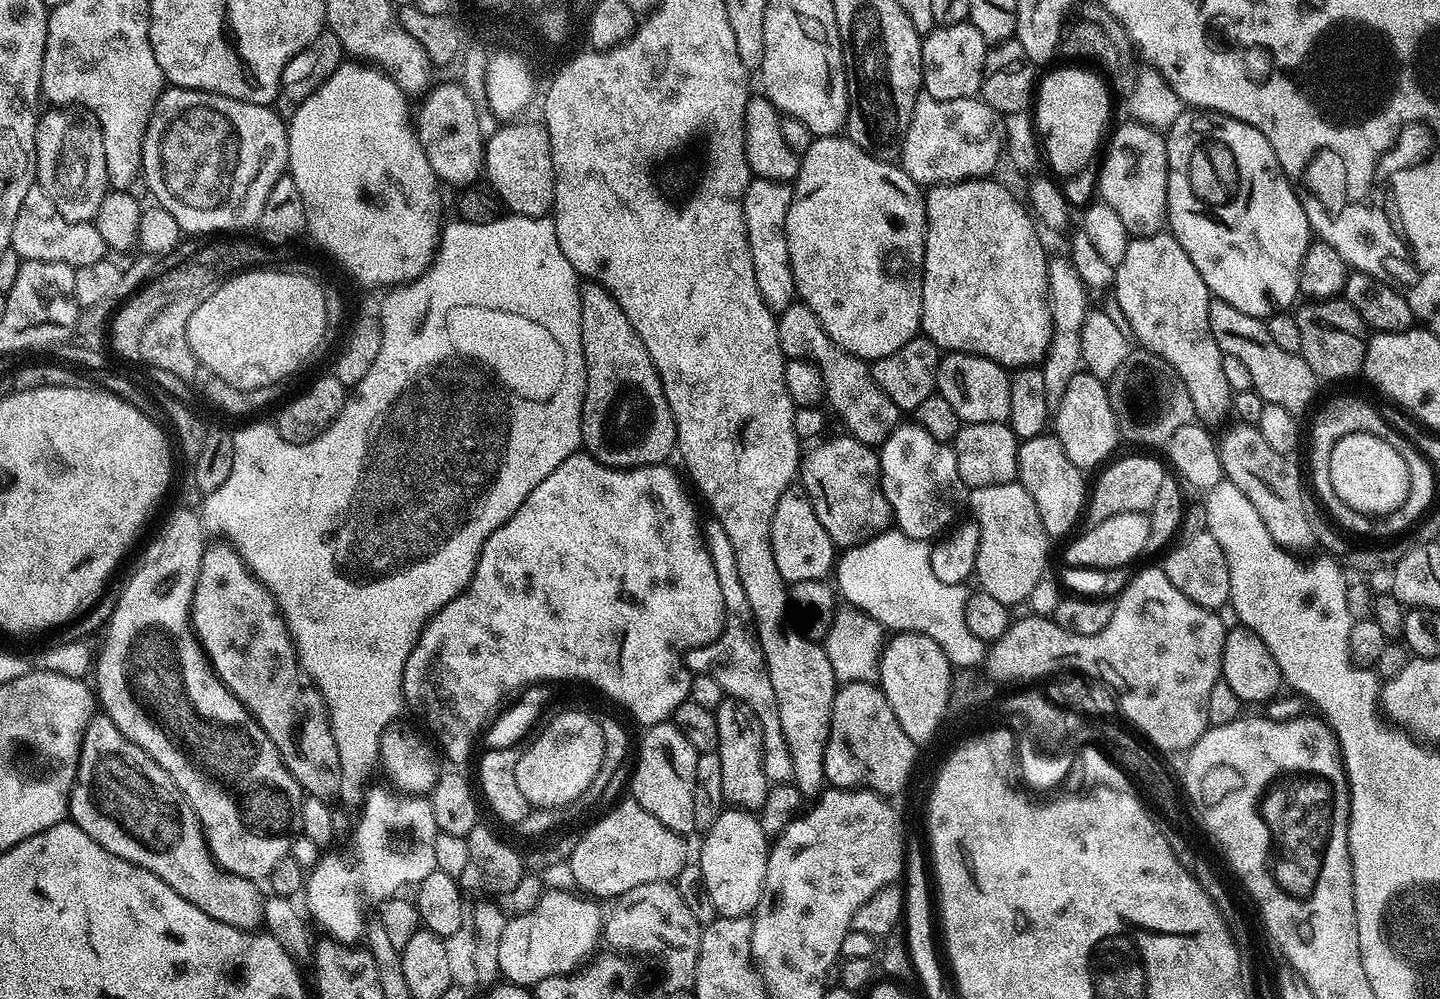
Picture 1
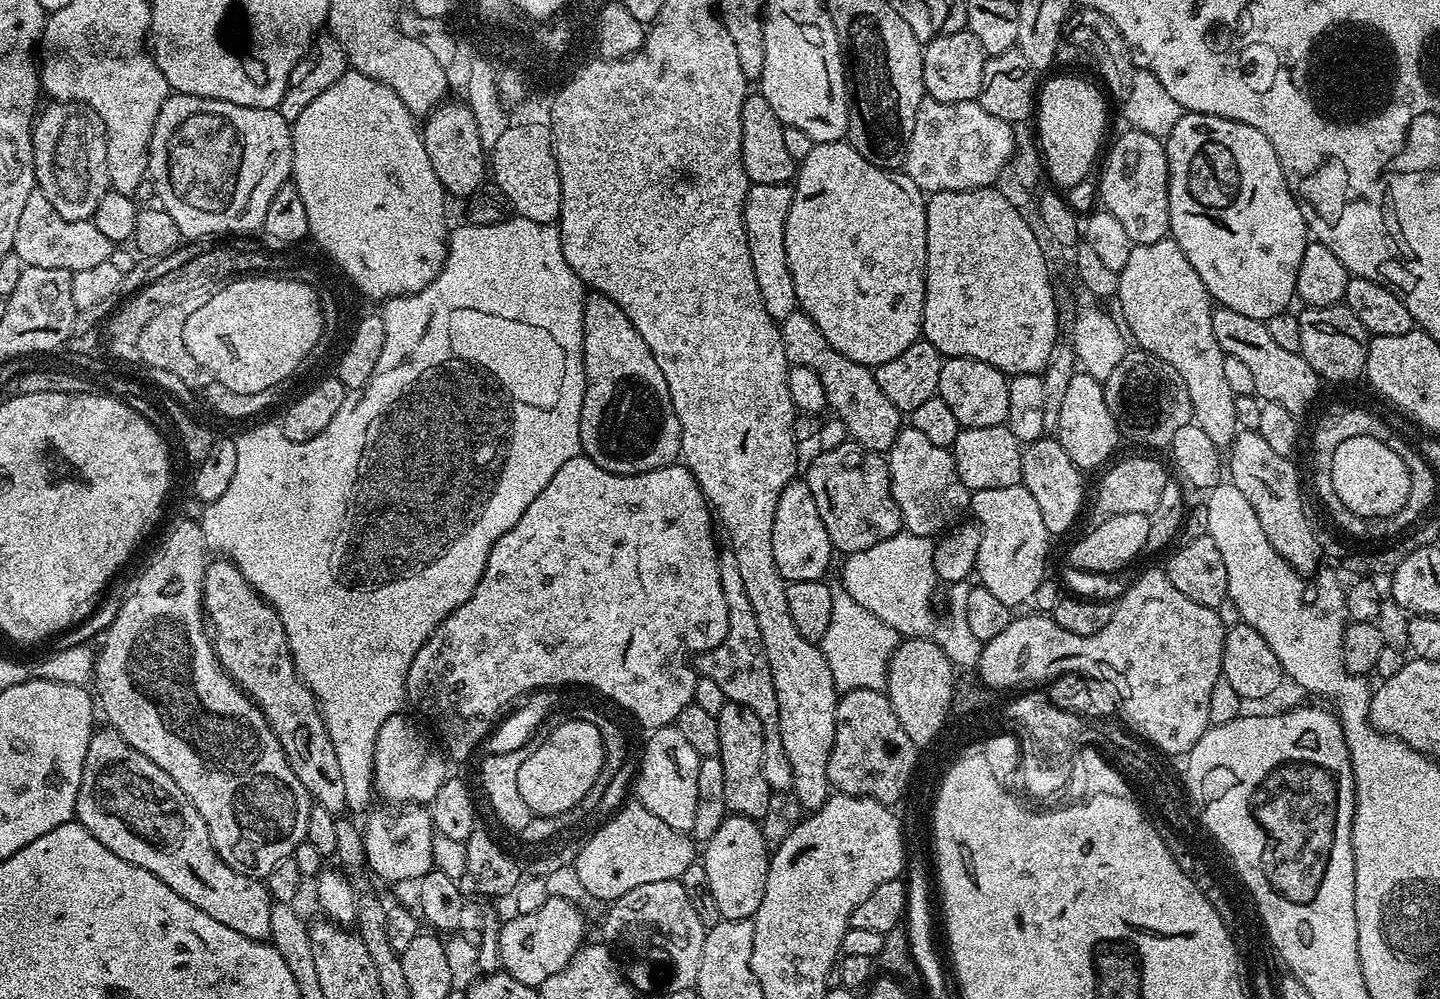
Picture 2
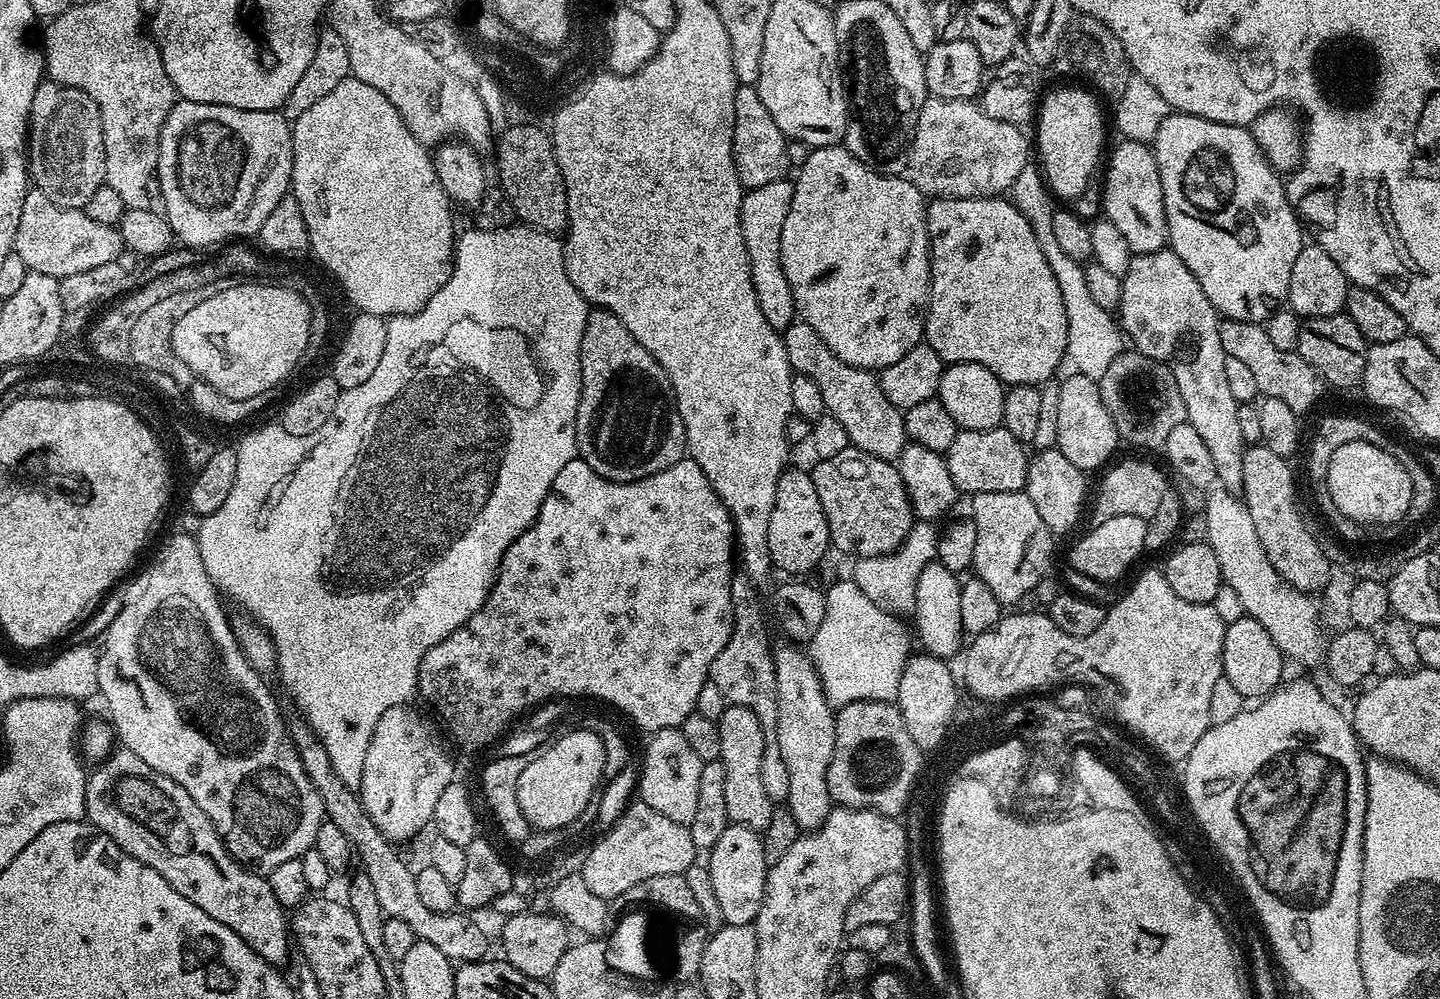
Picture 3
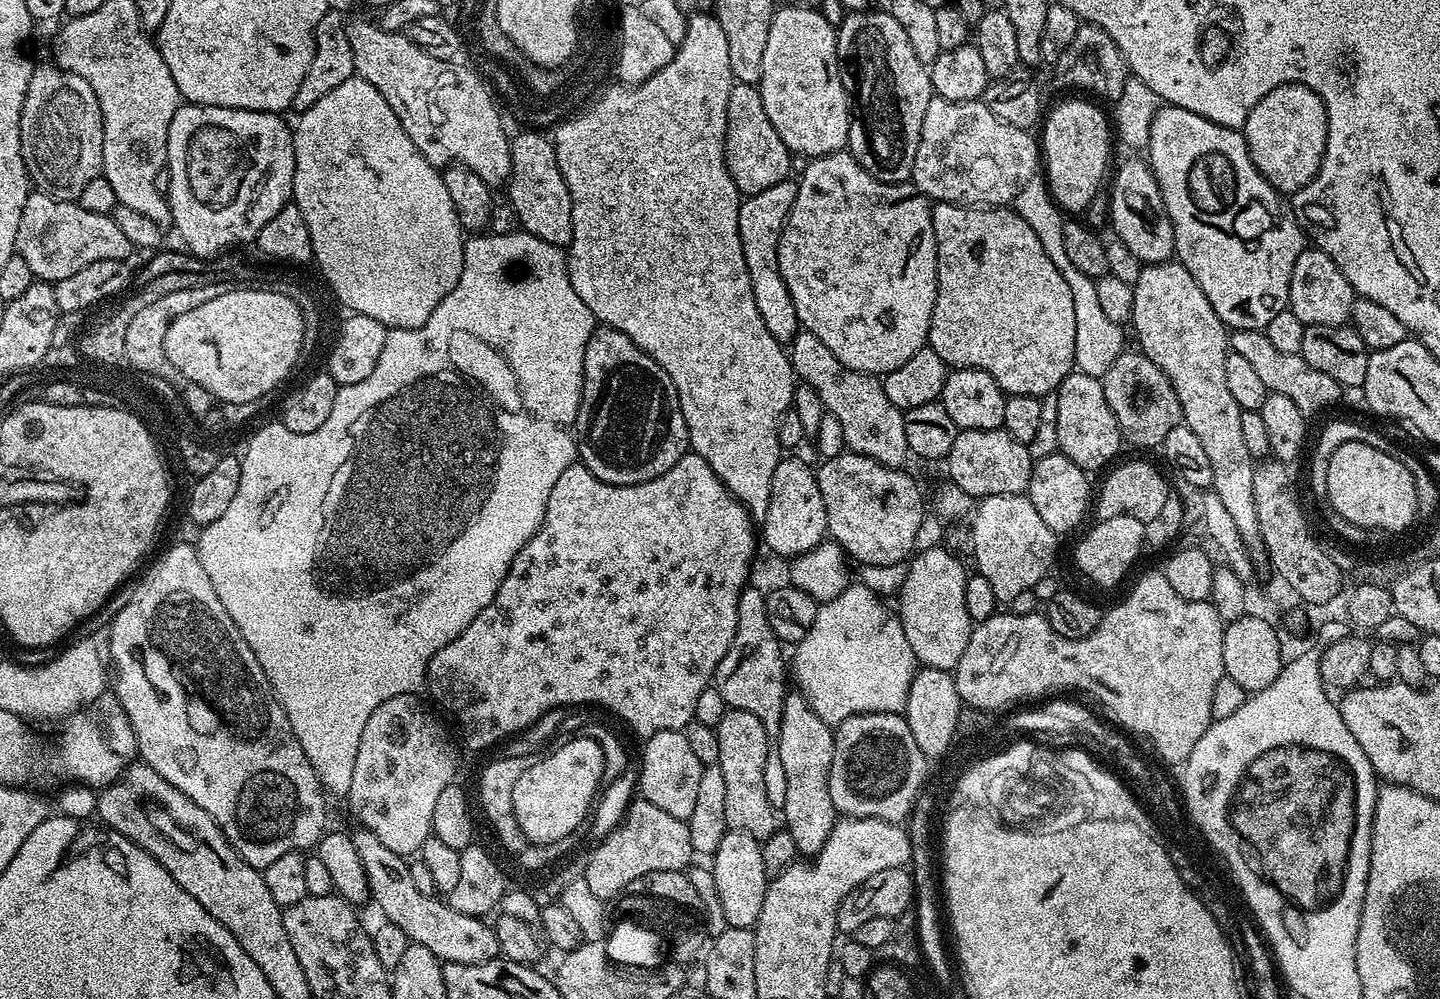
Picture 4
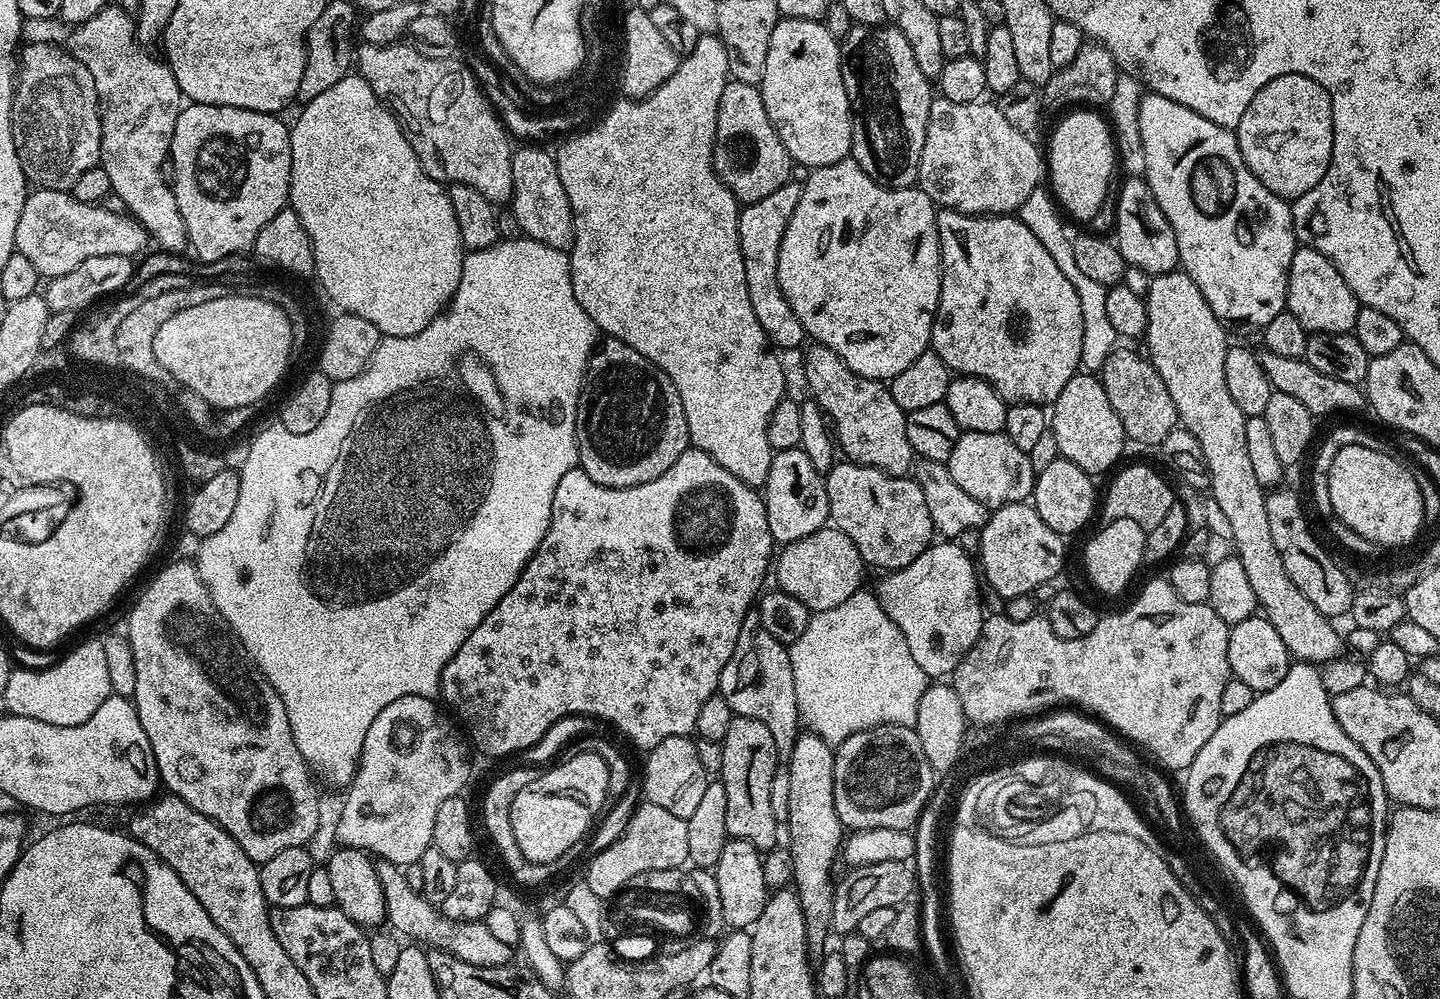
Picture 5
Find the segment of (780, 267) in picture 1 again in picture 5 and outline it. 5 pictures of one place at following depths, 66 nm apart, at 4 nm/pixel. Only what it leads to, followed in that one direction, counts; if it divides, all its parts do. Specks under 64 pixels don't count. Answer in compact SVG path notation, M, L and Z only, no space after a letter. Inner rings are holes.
M791 182L778 186L778 190L766 194L766 198L758 198L758 202L743 205L738 222L742 262L746 266L746 290L750 290L750 306L754 306L754 318L758 318L758 326L762 326L768 343L776 350L799 349L806 340L802 322L798 322L782 294L782 286L778 286L778 250L782 246L782 234L786 234L786 226L794 214L794 206L798 206L800 190L801 185Z

